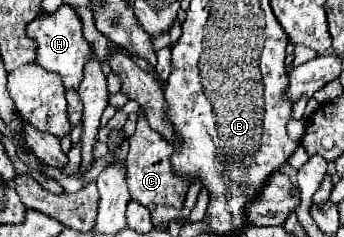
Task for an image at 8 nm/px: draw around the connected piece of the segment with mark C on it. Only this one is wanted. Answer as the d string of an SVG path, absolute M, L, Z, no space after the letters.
M139 118L136 133L134 137L130 137L130 151L126 159L128 185L132 199L142 203L150 211L154 211L156 207L174 207L174 209L184 207L184 197L190 183L172 173L170 157L172 157L172 143L168 143L160 133L152 131L146 118Z

